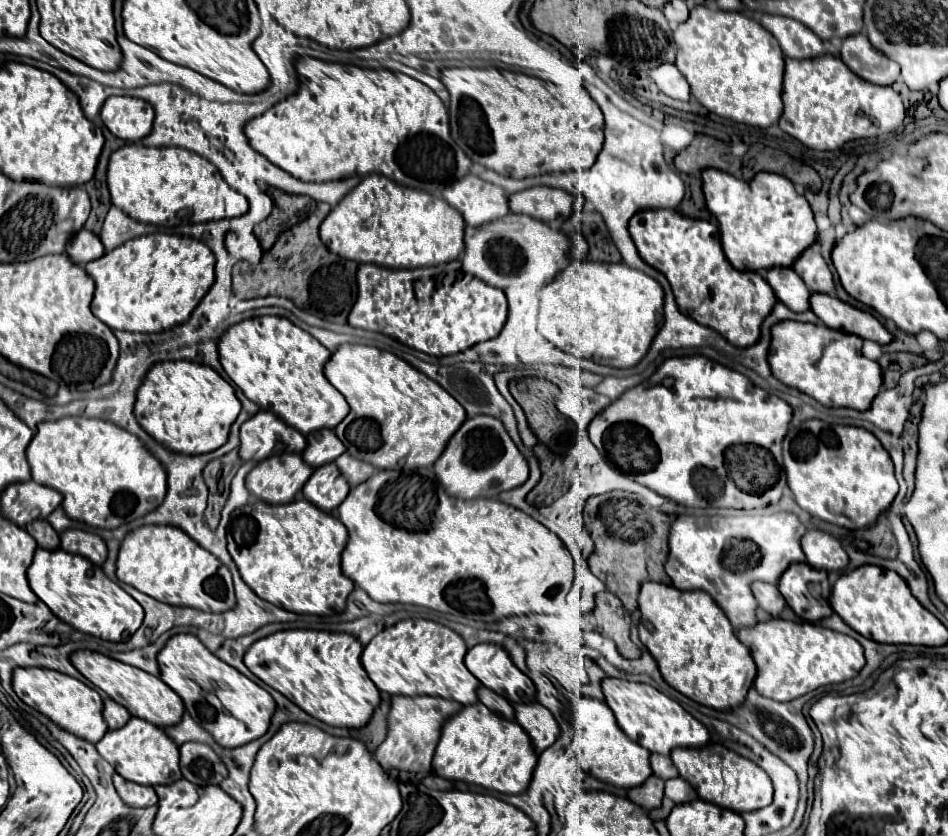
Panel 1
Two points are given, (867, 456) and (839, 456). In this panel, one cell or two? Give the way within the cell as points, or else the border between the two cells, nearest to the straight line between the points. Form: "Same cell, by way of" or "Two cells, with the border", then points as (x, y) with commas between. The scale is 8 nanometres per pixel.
Same cell, by way of (853, 452)

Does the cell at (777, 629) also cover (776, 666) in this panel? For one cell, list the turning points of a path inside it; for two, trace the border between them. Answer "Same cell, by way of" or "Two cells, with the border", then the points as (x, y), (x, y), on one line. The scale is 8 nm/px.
Same cell, by way of (781, 661)

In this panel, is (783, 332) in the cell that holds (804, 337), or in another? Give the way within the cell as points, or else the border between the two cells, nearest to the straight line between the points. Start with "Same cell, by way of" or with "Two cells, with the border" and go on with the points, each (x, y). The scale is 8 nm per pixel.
Same cell, by way of (793, 333)

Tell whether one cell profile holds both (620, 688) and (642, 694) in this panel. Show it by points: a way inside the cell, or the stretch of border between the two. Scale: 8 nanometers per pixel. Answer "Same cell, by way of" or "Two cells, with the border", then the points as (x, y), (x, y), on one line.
Same cell, by way of (632, 696)

